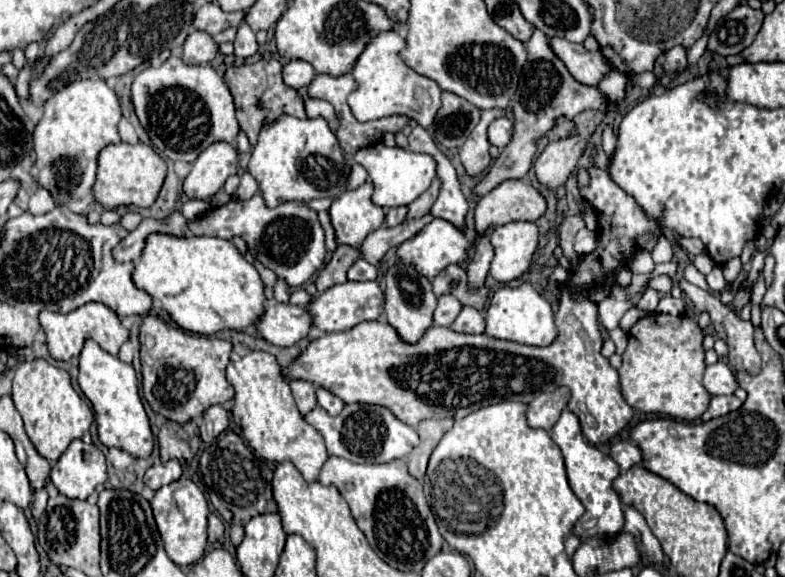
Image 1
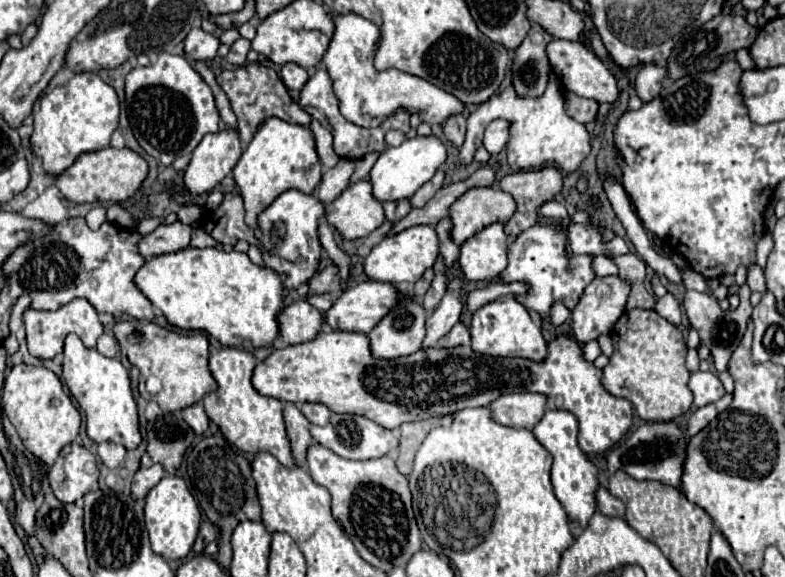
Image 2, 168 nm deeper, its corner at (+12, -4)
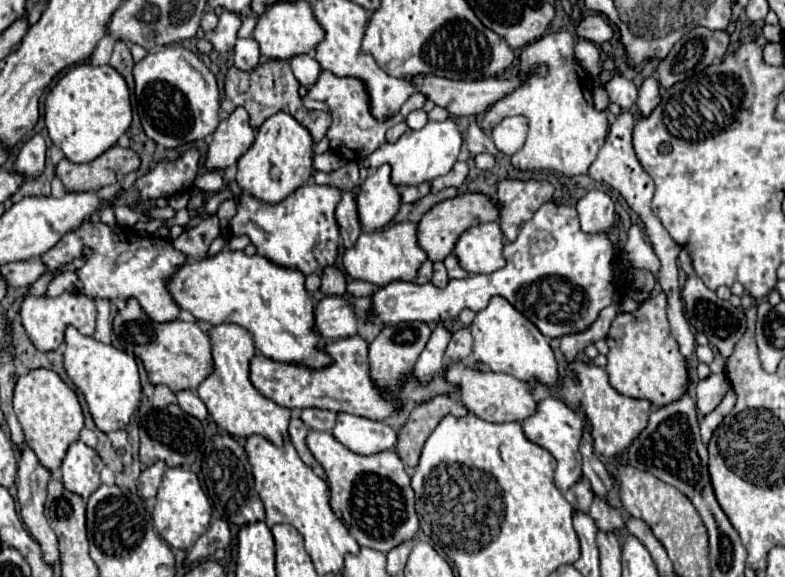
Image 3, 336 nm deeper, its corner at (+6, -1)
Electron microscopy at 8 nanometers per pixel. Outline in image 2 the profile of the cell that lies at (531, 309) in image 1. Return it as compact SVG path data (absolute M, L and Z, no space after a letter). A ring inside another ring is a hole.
M503 298L481 306L471 320L471 346L479 354L495 358L527 358L543 362L547 358L547 342L541 328L531 320L527 308L515 298Z

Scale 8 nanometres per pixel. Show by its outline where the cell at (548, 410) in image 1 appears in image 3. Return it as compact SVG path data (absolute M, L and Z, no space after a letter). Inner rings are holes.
M451 363L445 373L449 383L457 383L461 391L461 399L469 411L477 417L491 421L491 423L509 423L509 421L525 421L537 411L537 401L533 397L533 387L513 375L493 373L493 371L479 371L471 369L465 363Z

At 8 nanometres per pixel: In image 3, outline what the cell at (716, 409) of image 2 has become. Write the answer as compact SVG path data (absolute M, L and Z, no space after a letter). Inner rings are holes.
M731 389L725 397L723 397L723 401L709 413L709 415L705 415L703 419L701 419L701 439L703 439L703 443L707 445L709 443L709 439L711 439L711 433L715 431L715 427L723 421L723 417L733 409L733 405L735 405L735 399L737 399L737 395L735 395L735 391Z

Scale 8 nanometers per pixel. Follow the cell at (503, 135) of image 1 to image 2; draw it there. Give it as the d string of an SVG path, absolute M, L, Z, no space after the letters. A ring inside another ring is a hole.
M493 120L487 130L485 130L485 138L483 138L483 146L487 148L489 154L499 154L509 142L509 122L507 120Z

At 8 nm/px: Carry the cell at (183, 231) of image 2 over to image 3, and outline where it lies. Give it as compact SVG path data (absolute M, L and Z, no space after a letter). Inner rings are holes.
M211 215L211 217L203 219L199 225L183 231L173 241L173 247L177 251L181 251L189 261L201 261L207 257L207 249L209 249L211 241L217 239L219 235L221 235L219 217Z

